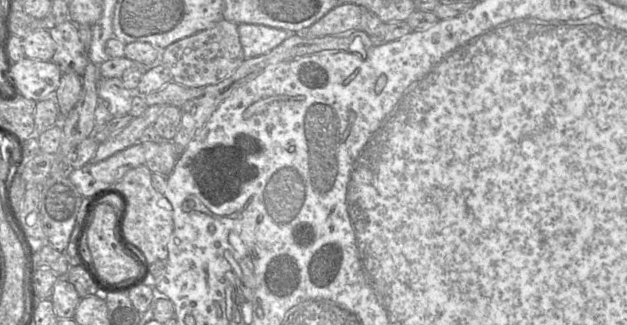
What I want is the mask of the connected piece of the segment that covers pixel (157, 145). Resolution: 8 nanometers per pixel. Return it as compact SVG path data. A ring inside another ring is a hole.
M159 139L157 142L143 142L142 147L149 170L168 177L180 155L173 142Z

